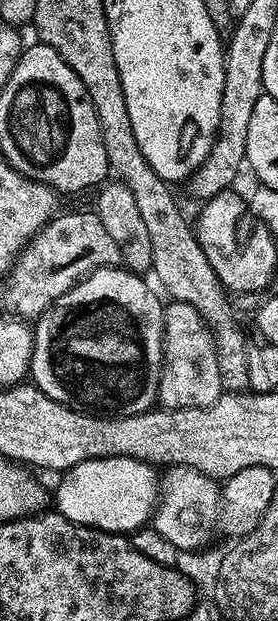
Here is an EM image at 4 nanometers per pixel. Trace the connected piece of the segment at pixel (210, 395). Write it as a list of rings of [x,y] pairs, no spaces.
[[[171,301],[163,311],[163,370],[159,376],[158,404],[165,409],[206,409],[222,392],[211,330],[189,303]]]

